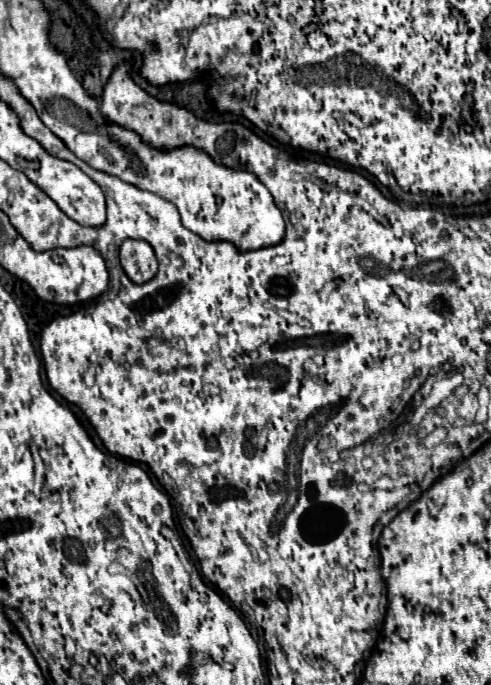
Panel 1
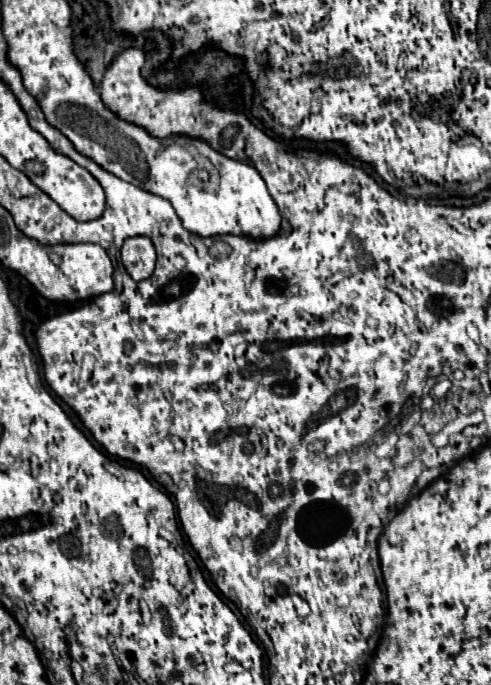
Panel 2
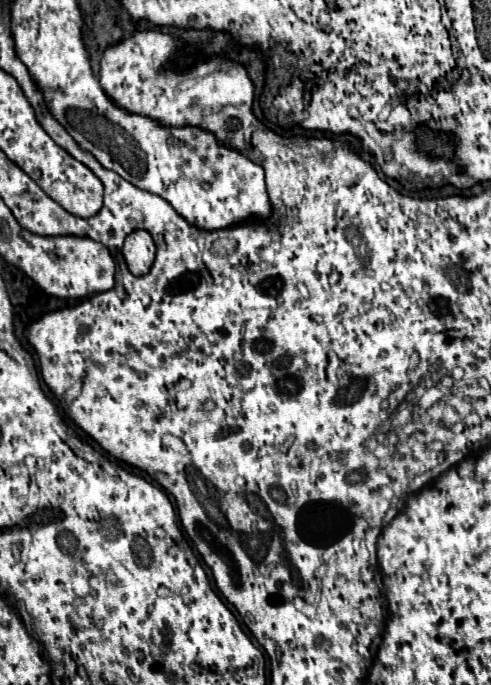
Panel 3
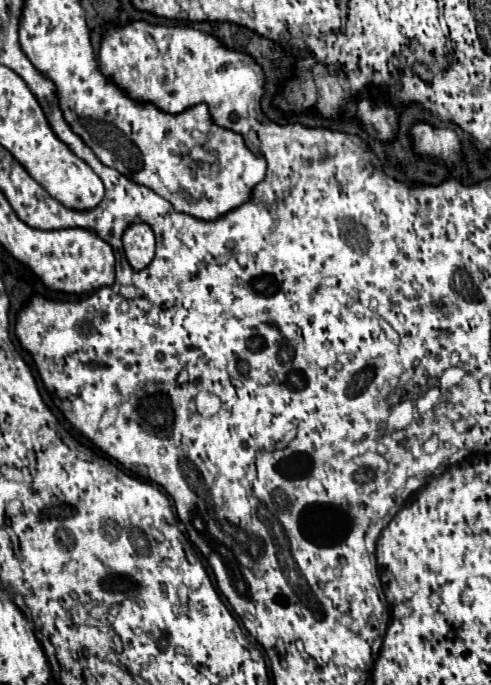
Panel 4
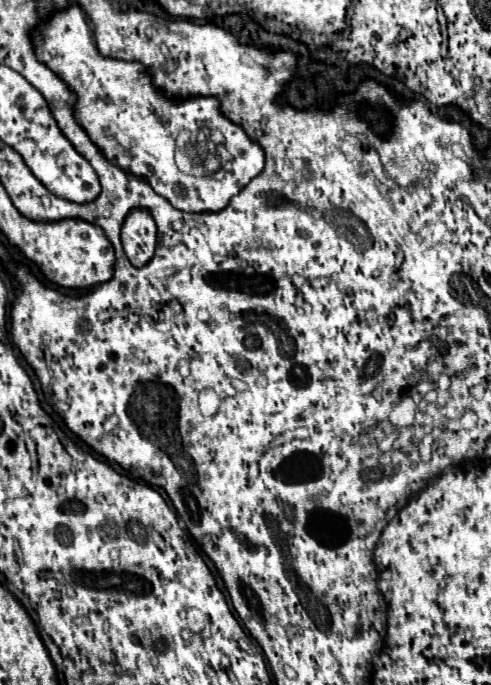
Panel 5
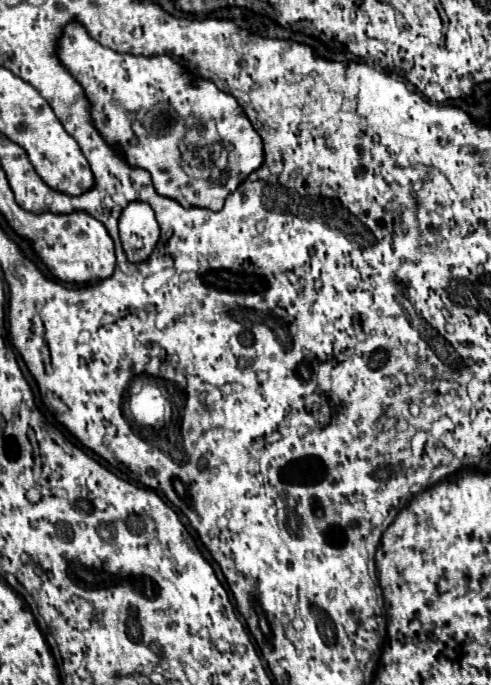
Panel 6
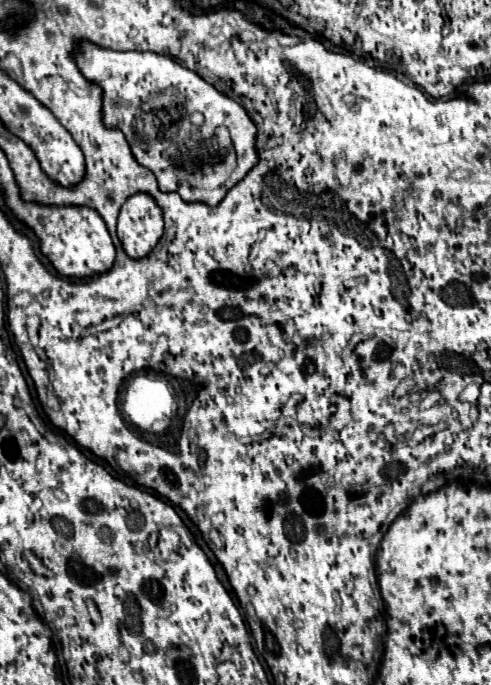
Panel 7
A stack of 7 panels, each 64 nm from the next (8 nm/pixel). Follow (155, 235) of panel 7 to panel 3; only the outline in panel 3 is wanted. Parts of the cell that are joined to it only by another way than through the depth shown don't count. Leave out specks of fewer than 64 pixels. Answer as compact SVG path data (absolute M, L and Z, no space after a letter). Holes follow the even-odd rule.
M136 230L136 232L128 234L126 240L124 240L122 254L126 258L128 270L134 276L146 274L150 270L152 262L154 262L154 254L156 254L156 246L154 246L154 240L152 240L150 232Z

